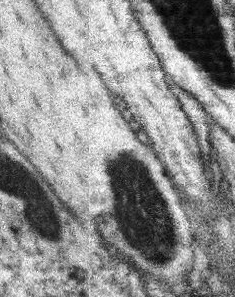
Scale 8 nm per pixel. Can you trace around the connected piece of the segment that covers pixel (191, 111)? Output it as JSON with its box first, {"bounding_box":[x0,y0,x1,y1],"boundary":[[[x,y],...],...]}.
{"bounding_box":[176,89,212,165],"boundary":[[[177,89],[176,97],[182,104],[182,110],[186,112],[192,126],[194,126],[194,132],[196,132],[196,138],[198,138],[198,144],[202,148],[202,158],[206,165],[209,164],[209,152],[212,150],[211,143],[207,141],[209,135],[211,117],[207,116],[202,104],[197,101],[189,92],[183,89]]]}

